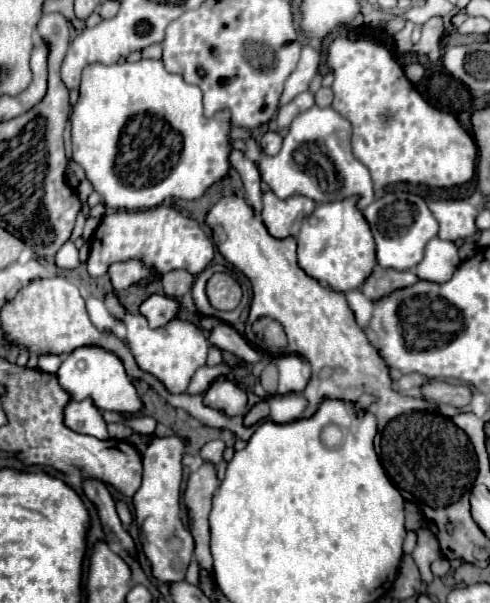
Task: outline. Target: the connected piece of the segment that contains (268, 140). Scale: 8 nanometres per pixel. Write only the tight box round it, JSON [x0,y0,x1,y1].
[261,131,283,155]

